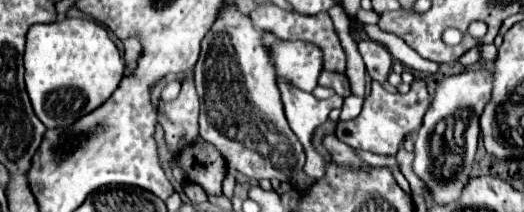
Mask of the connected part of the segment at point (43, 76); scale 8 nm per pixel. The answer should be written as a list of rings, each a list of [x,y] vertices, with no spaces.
[[[64,19],[32,25],[24,51],[26,91],[36,117],[48,127],[64,127],[98,109],[120,85],[124,63],[108,31],[92,19]]]

